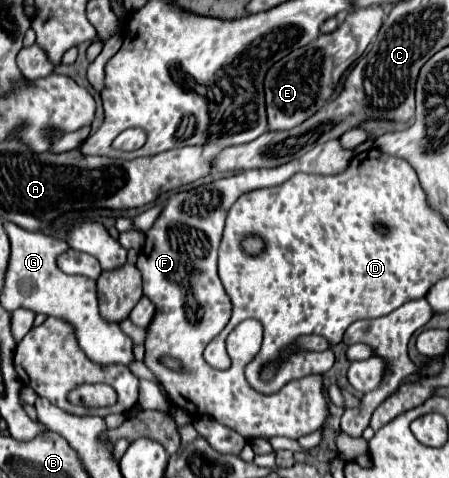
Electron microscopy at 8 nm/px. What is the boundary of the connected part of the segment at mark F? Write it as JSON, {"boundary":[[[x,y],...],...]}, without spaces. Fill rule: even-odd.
{"boundary":[[[331,140],[331,142],[319,144],[317,148],[309,150],[305,156],[297,158],[295,162],[287,162],[287,164],[277,166],[277,168],[259,168],[249,172],[241,172],[237,176],[221,178],[221,180],[215,180],[215,182],[211,182],[207,186],[191,188],[191,190],[179,192],[179,194],[169,198],[169,202],[165,204],[165,208],[163,208],[161,216],[157,218],[157,222],[145,232],[147,242],[145,242],[143,250],[139,252],[137,268],[139,268],[141,276],[143,276],[143,294],[155,304],[153,322],[149,322],[149,326],[145,330],[147,336],[145,336],[145,360],[143,362],[155,374],[157,382],[163,386],[163,390],[167,392],[169,400],[175,406],[179,406],[179,408],[183,408],[183,410],[187,410],[189,414],[195,414],[195,416],[211,416],[217,422],[237,430],[247,440],[273,438],[273,436],[301,438],[301,436],[307,436],[307,434],[311,434],[311,432],[325,426],[327,400],[325,400],[325,394],[323,394],[321,376],[309,376],[309,378],[301,378],[301,380],[291,380],[279,392],[263,396],[261,392],[253,390],[247,384],[243,366],[231,366],[229,370],[215,370],[205,362],[203,350],[205,350],[207,342],[213,340],[217,336],[217,332],[221,332],[225,328],[225,324],[229,322],[229,318],[231,318],[231,300],[227,298],[227,292],[223,290],[223,284],[221,284],[221,280],[217,276],[217,262],[215,262],[217,260],[215,244],[221,242],[227,210],[235,204],[235,200],[241,194],[251,192],[255,188],[277,186],[283,180],[289,180],[297,172],[339,174],[341,170],[345,170],[349,166],[351,158],[353,158],[351,150],[343,150],[343,146],[339,146],[339,140]],[[161,356],[177,358],[183,364],[183,368],[187,368],[185,370],[187,374],[167,370],[159,362]]]}

